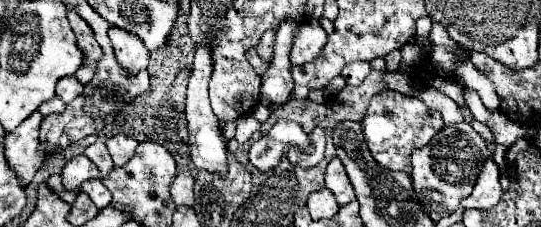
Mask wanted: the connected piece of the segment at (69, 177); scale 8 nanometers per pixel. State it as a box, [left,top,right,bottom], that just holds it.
[62,155,98,191]

